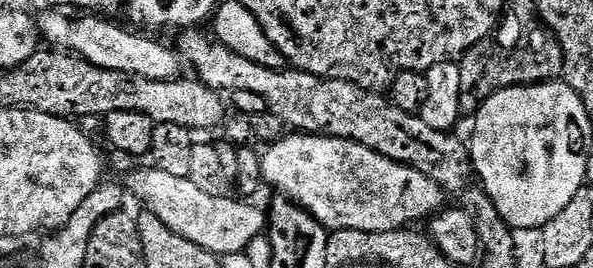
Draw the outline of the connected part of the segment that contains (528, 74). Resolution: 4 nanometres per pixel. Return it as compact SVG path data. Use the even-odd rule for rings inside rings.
M526 26L519 28L511 28L508 32L502 30L496 31L493 36L499 45L492 52L487 52L488 45L486 43L478 44L469 49L466 54L461 57L461 65L463 69L463 87L475 99L475 102L482 102L489 99L493 94L497 94L506 88L517 88L520 84L533 84L536 81L551 82L556 79L555 76L564 71L563 67L563 49L559 44L551 44L547 40L547 36L543 36L543 26L532 34ZM532 39L535 43L535 56L539 60L543 60L543 64L539 64L534 68L531 64L526 64L523 60L518 60L507 47L515 44L518 40Z

